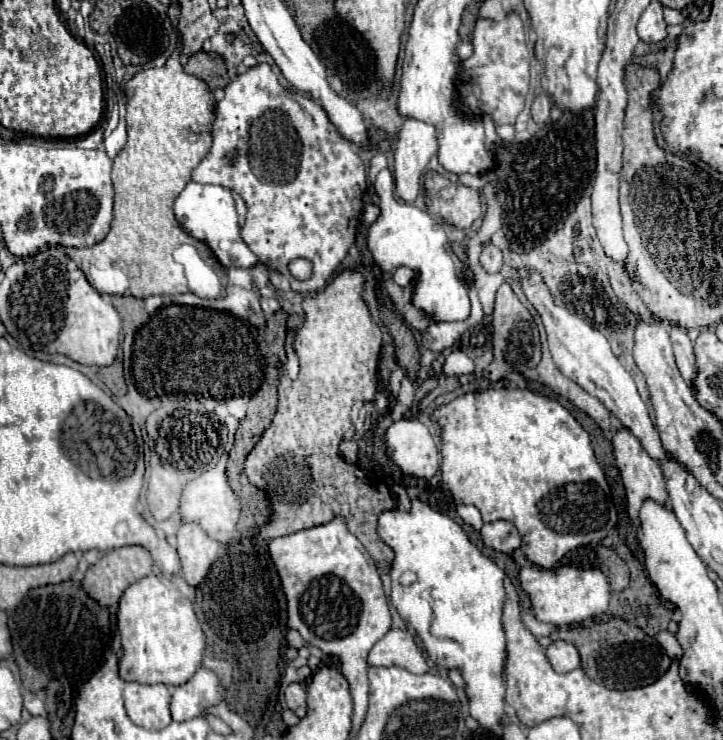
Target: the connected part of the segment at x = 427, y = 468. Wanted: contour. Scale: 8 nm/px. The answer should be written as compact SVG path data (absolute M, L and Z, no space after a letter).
M400 418L392 422L384 434L384 446L386 454L408 476L429 481L440 468L436 440L426 424L416 418Z

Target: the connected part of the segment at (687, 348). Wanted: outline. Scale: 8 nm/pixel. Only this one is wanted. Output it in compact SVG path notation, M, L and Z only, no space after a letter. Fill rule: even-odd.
M672 326L670 328L670 340L672 340L672 346L674 346L674 356L676 356L678 370L680 370L682 378L686 380L686 384L692 388L692 394L694 394L696 356L694 356L692 342L690 342L686 330L684 328L678 328L678 326Z

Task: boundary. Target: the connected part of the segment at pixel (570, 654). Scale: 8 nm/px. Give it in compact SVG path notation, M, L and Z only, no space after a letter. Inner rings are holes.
M554 640L546 648L546 656L556 672L570 672L570 670L580 668L580 654L570 642Z

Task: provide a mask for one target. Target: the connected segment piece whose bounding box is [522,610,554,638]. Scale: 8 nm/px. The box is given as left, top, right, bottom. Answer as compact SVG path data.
M522 610L522 624L524 624L536 638L540 638L540 636L548 636L548 634L554 630L552 624L538 622L538 620L532 616L532 612L528 612L528 610Z

